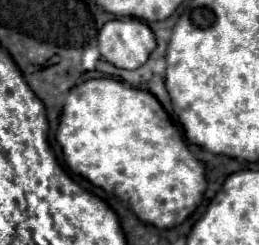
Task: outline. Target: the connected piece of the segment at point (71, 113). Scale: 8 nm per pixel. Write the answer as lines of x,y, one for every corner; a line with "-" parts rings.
110,77
88,79
72,87
62,109
62,131
58,125
56,141
60,143
64,151
64,161
72,173
86,177
92,185
116,195
144,223
150,223
158,229
180,225
202,203
202,195
206,191
204,165
190,153
170,115
148,91
134,89

